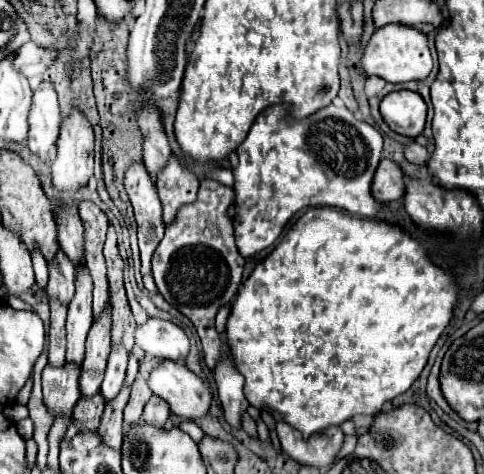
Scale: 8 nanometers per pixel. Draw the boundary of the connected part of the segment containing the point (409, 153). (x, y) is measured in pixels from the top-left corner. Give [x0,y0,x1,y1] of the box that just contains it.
[405,143,429,165]

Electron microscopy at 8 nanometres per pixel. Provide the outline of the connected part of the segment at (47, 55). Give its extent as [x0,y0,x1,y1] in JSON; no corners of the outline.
[11,41,55,77]

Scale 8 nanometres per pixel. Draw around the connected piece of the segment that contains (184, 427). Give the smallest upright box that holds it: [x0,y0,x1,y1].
[180,420,204,443]

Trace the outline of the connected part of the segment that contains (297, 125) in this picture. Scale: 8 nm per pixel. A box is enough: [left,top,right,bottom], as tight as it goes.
[233,105,383,257]

